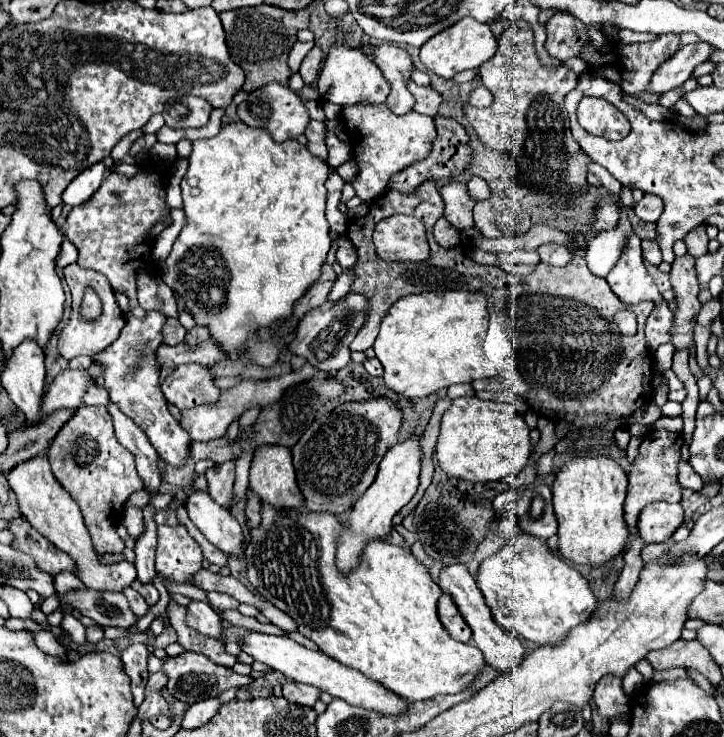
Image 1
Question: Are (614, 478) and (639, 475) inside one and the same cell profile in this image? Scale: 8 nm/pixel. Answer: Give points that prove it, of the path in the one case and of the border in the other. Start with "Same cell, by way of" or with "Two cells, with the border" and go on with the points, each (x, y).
Two cells, with the border (624, 551), (629, 536), (628, 525), (626, 524), (626, 521), (623, 517), (623, 507), (626, 499), (628, 485), (627, 475)

